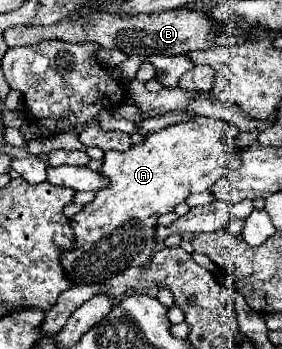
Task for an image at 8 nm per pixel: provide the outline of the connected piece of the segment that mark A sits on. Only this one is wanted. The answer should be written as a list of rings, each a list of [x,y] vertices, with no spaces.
[[[194,117],[190,123],[176,123],[150,133],[144,143],[130,151],[110,151],[104,155],[98,173],[110,181],[94,195],[92,203],[70,221],[74,247],[62,251],[60,265],[72,285],[102,285],[128,267],[142,267],[154,253],[154,229],[158,217],[174,211],[190,193],[208,191],[222,175],[240,165],[234,137],[238,129],[214,117]]]

